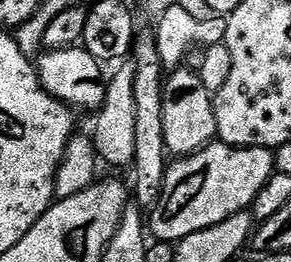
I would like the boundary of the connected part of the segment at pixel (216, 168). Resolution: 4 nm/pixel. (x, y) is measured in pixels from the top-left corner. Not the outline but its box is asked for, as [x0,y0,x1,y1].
[147,143,274,243]

